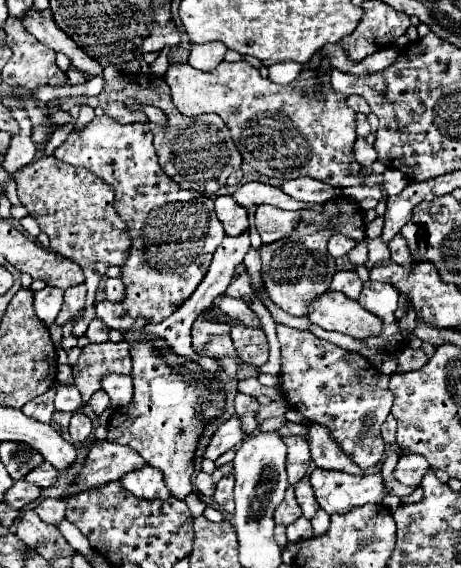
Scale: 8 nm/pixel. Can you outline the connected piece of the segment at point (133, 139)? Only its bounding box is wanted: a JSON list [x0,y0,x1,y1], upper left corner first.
[54,116,226,324]

